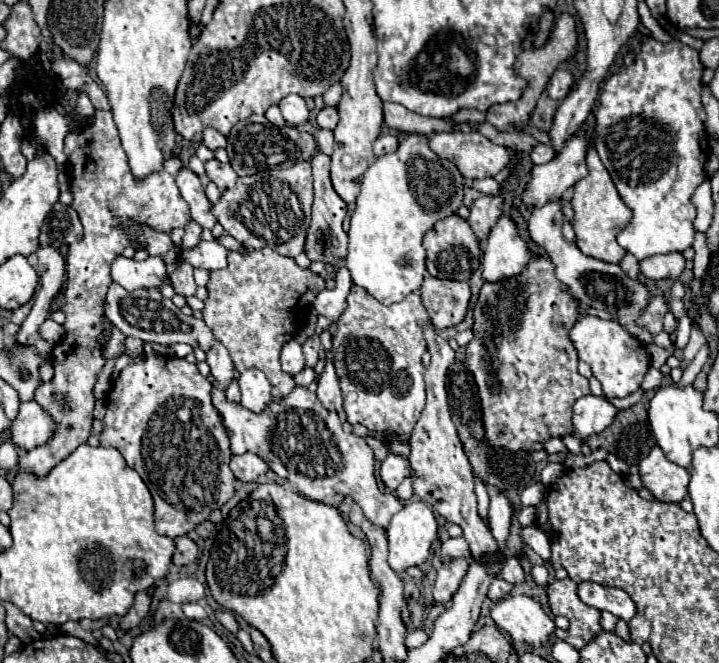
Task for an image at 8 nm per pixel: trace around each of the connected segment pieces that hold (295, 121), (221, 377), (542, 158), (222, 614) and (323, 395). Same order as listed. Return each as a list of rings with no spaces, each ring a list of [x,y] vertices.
[[[288,95],[286,99],[280,101],[280,111],[286,119],[288,125],[296,127],[296,125],[304,125],[308,121],[308,107],[306,101],[300,95]]]
[[[218,341],[206,355],[208,355],[206,363],[210,365],[210,375],[214,377],[216,387],[220,391],[226,391],[228,385],[232,383],[232,379],[236,377],[236,369],[234,369],[228,349],[224,349],[224,345]]]
[[[538,143],[538,145],[530,151],[530,159],[532,159],[534,165],[548,163],[548,161],[552,161],[552,157],[554,157],[554,151],[552,151],[548,145],[544,145],[544,143]]]
[[[216,609],[216,619],[218,619],[230,633],[236,633],[236,631],[238,631],[238,623],[236,623],[236,619],[234,619],[232,613],[228,613],[228,611],[224,611],[224,609]]]
[[[326,359],[326,369],[320,375],[316,395],[328,411],[338,411],[342,407],[342,393],[340,393],[340,385],[338,385],[338,377],[336,377],[332,359]]]

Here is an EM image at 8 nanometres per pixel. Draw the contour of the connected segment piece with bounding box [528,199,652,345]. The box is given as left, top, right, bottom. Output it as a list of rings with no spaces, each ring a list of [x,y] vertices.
[[[552,199],[540,207],[532,207],[530,219],[528,219],[530,237],[534,243],[538,243],[550,255],[552,263],[556,265],[556,277],[570,289],[570,295],[576,297],[580,303],[590,305],[594,309],[604,309],[604,311],[616,315],[620,325],[630,335],[634,335],[640,343],[644,343],[644,345],[652,343],[652,335],[636,325],[636,319],[644,313],[644,309],[648,305],[648,297],[650,297],[648,289],[638,279],[630,279],[628,275],[624,275],[620,265],[610,265],[610,263],[594,259],[594,257],[588,257],[576,245],[566,243],[564,235],[562,235],[562,219],[564,219],[564,215],[562,215],[560,199]]]

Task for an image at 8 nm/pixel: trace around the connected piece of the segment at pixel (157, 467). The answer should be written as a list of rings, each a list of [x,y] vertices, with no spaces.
[[[158,355],[126,365],[120,371],[120,377],[114,381],[114,387],[106,401],[106,417],[104,431],[100,433],[100,445],[118,449],[128,467],[138,471],[154,497],[156,531],[172,539],[186,535],[196,525],[206,521],[210,513],[220,509],[236,491],[236,477],[228,467],[232,459],[228,431],[218,409],[212,405],[210,391],[212,383],[200,375],[194,363],[178,357]]]

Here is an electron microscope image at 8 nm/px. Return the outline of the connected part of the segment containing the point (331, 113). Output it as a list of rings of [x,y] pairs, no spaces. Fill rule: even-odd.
[[[324,107],[318,117],[316,117],[316,123],[322,127],[322,129],[334,129],[338,125],[338,109],[336,107]]]

